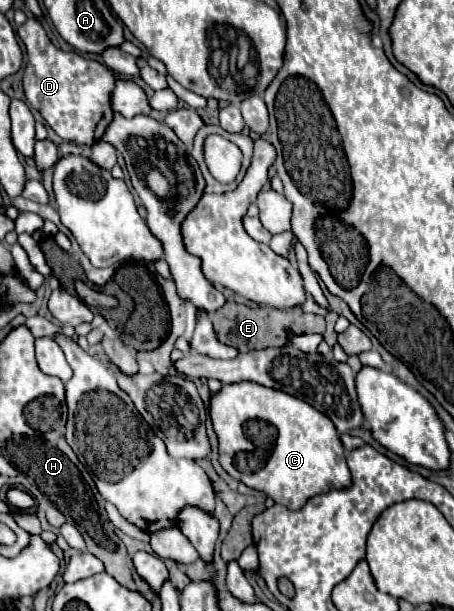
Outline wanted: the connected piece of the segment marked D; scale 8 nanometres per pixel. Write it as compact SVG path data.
M28 18L24 24L20 24L18 36L22 38L28 54L28 64L22 80L28 102L66 142L94 146L112 122L110 94L116 84L114 72L98 60L90 60L76 52L62 52L60 48L56 48L46 36L46 30L38 18Z

